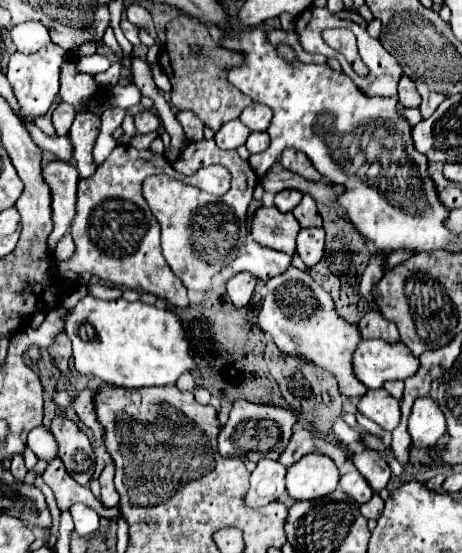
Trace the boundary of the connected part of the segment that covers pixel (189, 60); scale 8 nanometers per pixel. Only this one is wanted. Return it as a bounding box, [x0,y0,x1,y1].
[164,17,252,131]

